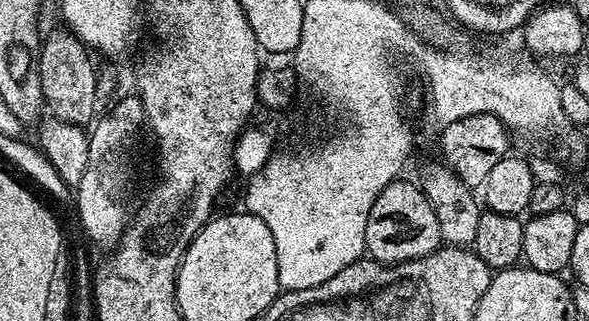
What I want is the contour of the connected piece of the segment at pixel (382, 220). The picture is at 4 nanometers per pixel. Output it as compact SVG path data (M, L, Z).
M399 177L376 197L372 213L368 213L368 229L364 229L366 255L378 265L393 265L409 259L423 259L443 246L440 225L428 197L417 182L405 183Z

